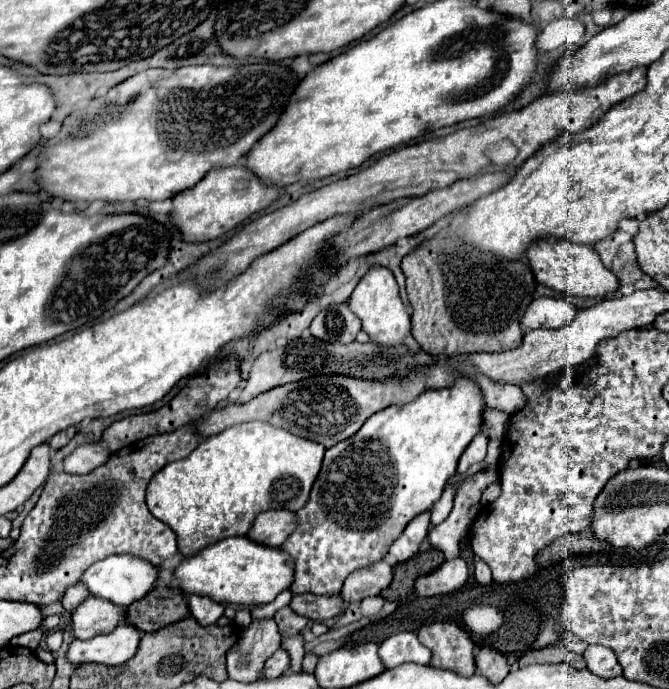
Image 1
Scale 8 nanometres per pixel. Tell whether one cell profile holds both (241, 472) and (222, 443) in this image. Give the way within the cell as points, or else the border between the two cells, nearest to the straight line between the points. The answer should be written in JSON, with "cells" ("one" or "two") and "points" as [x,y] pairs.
{"cells":"one","points":[[237,459]]}

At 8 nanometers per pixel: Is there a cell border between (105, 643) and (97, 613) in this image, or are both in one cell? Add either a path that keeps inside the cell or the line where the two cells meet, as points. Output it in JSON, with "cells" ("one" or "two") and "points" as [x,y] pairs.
{"cells":"two","points":[[74,639],[88,640],[88,638],[93,638],[100,634],[109,634],[126,622]]}

